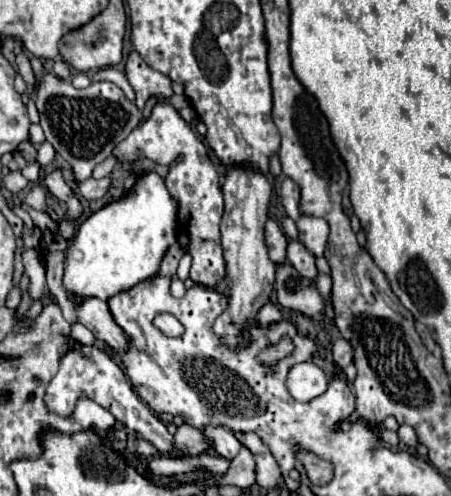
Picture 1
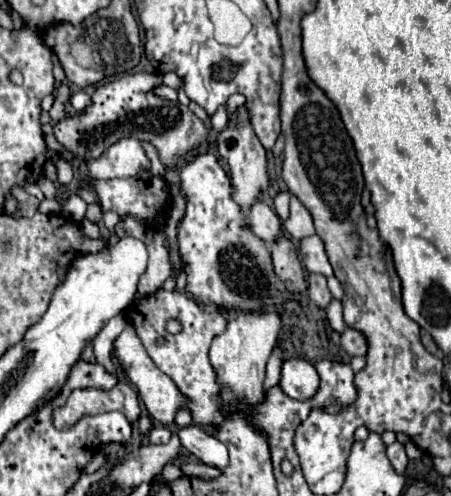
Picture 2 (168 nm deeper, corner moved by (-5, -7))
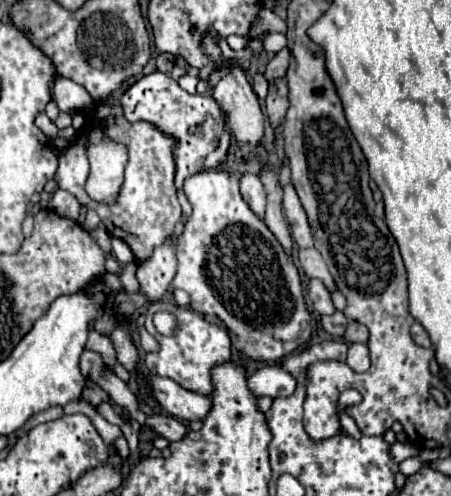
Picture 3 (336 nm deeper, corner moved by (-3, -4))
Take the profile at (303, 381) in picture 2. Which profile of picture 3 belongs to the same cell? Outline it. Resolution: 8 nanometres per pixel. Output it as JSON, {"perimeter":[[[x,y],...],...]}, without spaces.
{"perimeter":[[[266,365],[254,371],[248,379],[248,389],[256,397],[262,395],[268,395],[272,399],[288,397],[290,393],[294,393],[294,387],[296,387],[294,377],[290,377],[290,373],[282,369],[282,365]]]}

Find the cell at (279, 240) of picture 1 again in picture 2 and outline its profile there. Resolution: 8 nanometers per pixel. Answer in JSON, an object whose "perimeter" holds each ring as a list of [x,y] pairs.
{"perimeter":[[[266,202],[254,204],[250,214],[248,214],[248,218],[252,222],[252,232],[260,240],[264,240],[266,244],[272,244],[274,240],[278,240],[284,234],[280,218],[276,216],[276,212]]]}

